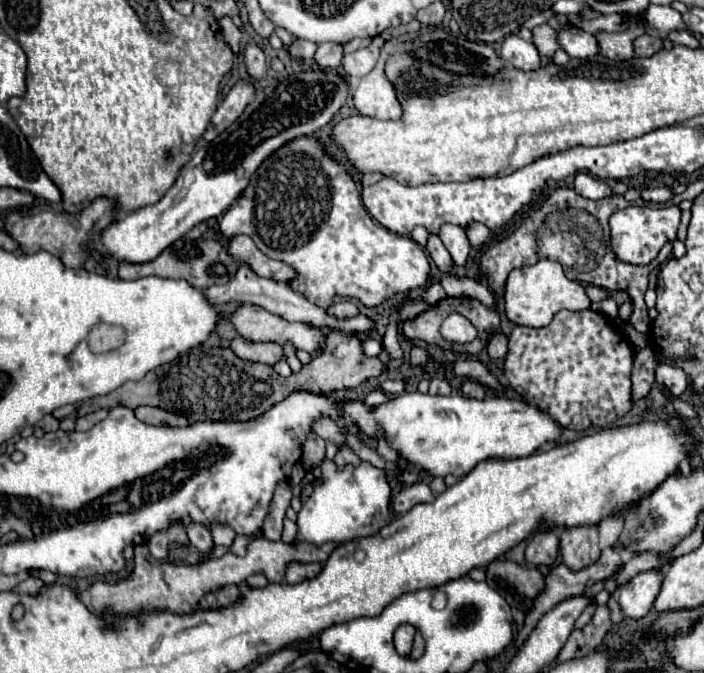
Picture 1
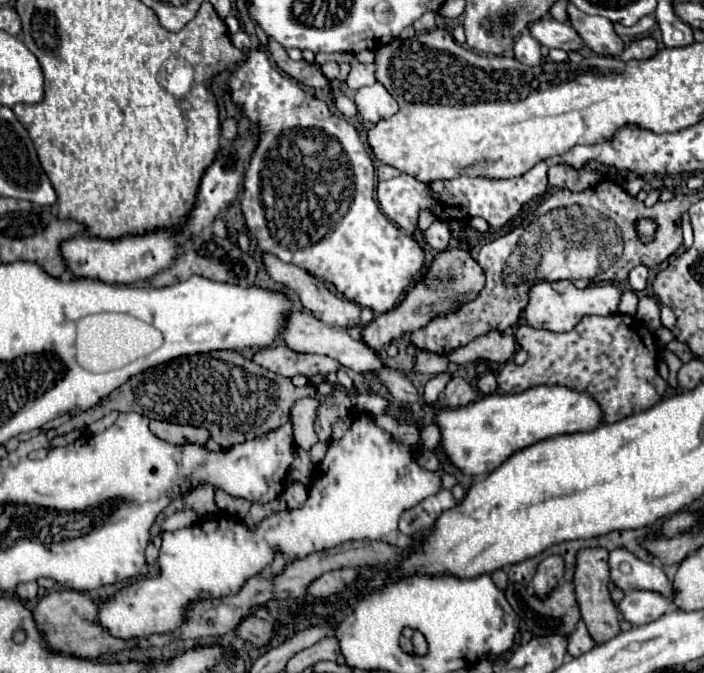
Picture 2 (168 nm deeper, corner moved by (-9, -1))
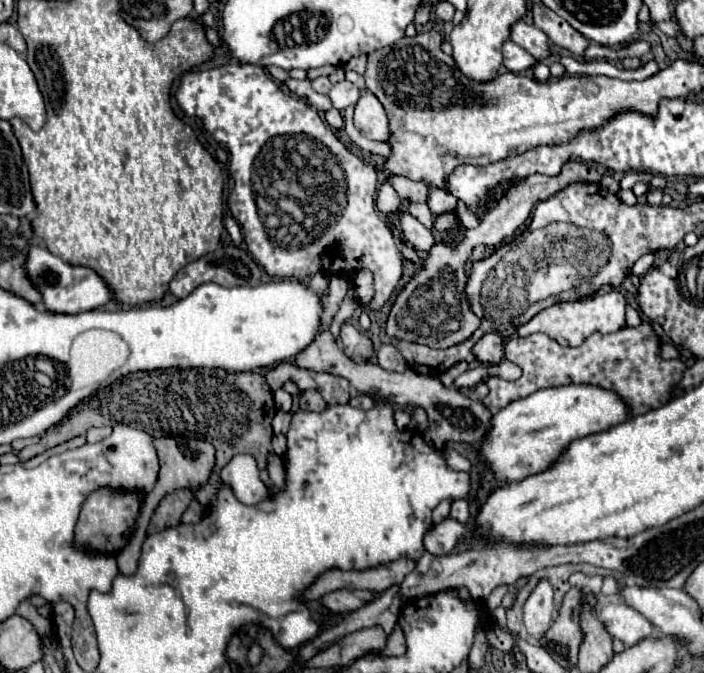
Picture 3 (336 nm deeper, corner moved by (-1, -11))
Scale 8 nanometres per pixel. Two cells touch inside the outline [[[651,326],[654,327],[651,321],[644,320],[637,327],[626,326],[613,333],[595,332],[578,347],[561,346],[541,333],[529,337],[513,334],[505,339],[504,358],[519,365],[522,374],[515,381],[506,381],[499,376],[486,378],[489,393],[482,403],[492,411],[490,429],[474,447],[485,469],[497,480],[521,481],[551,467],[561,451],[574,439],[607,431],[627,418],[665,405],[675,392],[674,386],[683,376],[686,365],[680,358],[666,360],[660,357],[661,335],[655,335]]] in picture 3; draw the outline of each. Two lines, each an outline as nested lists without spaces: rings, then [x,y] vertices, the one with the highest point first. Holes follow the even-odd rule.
[[[644,320],[637,327],[626,326],[613,333],[595,332],[578,347],[561,346],[541,333],[529,337],[513,334],[505,339],[504,358],[521,367],[521,377],[506,381],[499,376],[488,376],[486,383],[489,393],[482,403],[496,412],[512,401],[528,397],[540,389],[584,384],[613,391],[625,403],[628,418],[658,409],[670,400],[686,365],[680,358],[666,360],[660,357],[661,335],[655,335],[651,326],[654,327],[651,321]]]
[[[564,385],[540,389],[528,397],[517,399],[496,412],[492,411],[490,429],[474,447],[476,454],[484,463],[485,469],[497,480],[506,482],[521,481],[526,476],[545,471],[561,451],[574,441],[595,433],[607,431],[610,427],[627,420],[625,403],[613,391],[602,390],[600,387],[581,385]]]

